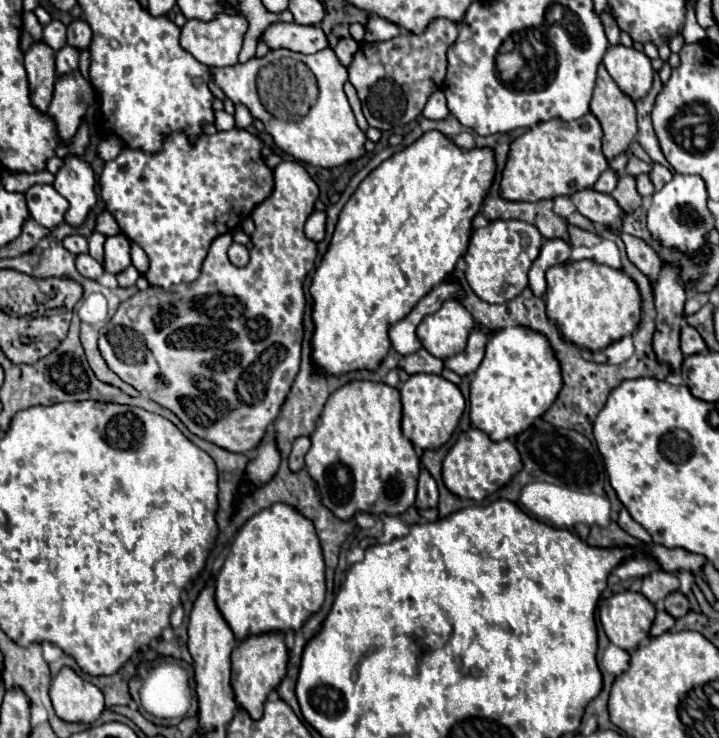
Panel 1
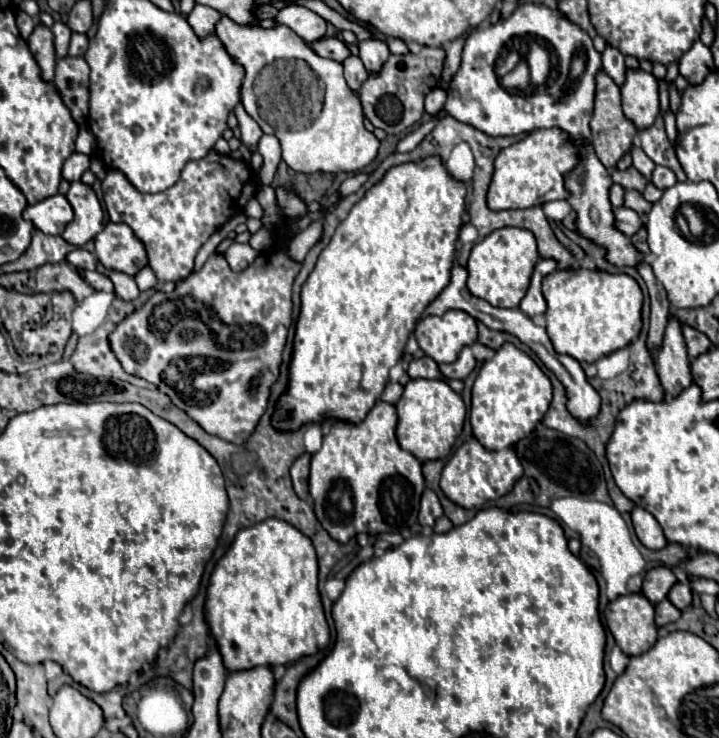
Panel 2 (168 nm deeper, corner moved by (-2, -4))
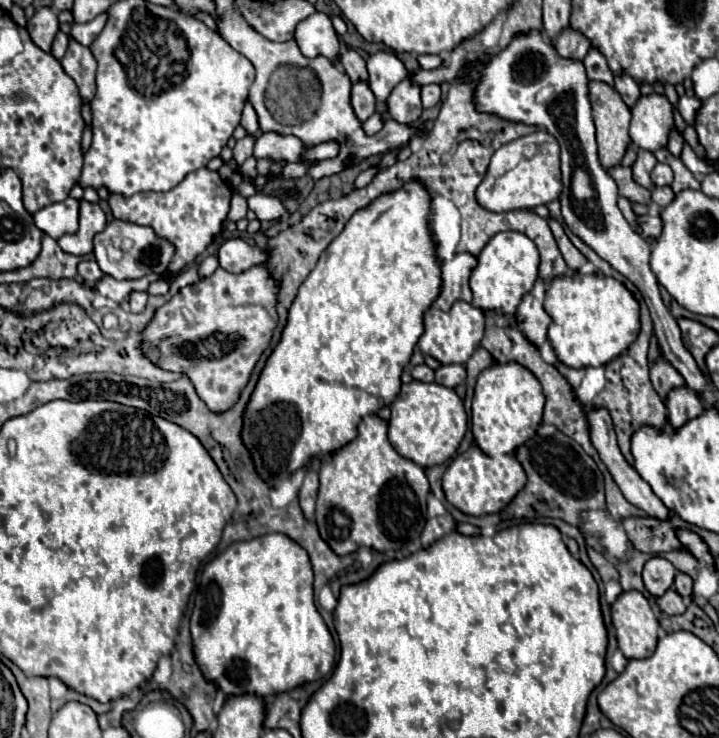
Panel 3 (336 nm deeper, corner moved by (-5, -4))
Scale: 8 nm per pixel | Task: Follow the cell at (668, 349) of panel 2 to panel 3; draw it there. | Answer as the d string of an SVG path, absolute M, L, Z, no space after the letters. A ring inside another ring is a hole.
M675 388L667 398L667 410L669 410L669 426L677 430L685 426L689 420L701 416L703 404L691 388Z

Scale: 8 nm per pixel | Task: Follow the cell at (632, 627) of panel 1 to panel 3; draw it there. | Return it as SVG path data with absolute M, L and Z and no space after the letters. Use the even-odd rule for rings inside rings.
M623 592L611 606L611 618L625 658L649 658L655 652L659 620L641 592Z

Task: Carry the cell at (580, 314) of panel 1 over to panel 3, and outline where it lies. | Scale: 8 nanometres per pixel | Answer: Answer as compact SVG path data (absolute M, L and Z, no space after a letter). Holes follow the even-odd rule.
M571 276L557 278L547 286L545 312L551 316L549 342L559 362L571 368L597 368L619 356L639 332L639 304L633 294L615 278Z

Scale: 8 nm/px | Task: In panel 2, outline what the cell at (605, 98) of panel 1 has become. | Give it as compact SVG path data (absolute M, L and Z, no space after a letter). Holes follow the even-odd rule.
M600 70L596 76L596 102L594 102L594 116L590 122L590 130L592 130L594 152L606 168L616 166L616 162L622 158L622 154L632 148L632 138L636 136L636 126L622 112L620 88L604 70Z

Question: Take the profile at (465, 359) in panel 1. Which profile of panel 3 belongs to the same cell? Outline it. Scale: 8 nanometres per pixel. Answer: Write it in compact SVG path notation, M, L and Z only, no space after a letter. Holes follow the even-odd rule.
M449 364L449 366L441 366L439 370L435 370L435 382L443 384L447 388L455 388L459 384L465 382L465 366L463 364Z

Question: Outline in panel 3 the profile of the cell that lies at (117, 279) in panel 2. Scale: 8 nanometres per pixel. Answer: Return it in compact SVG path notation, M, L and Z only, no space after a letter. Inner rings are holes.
M133 292L133 296L129 298L131 312L143 312L145 304L147 304L147 292Z

